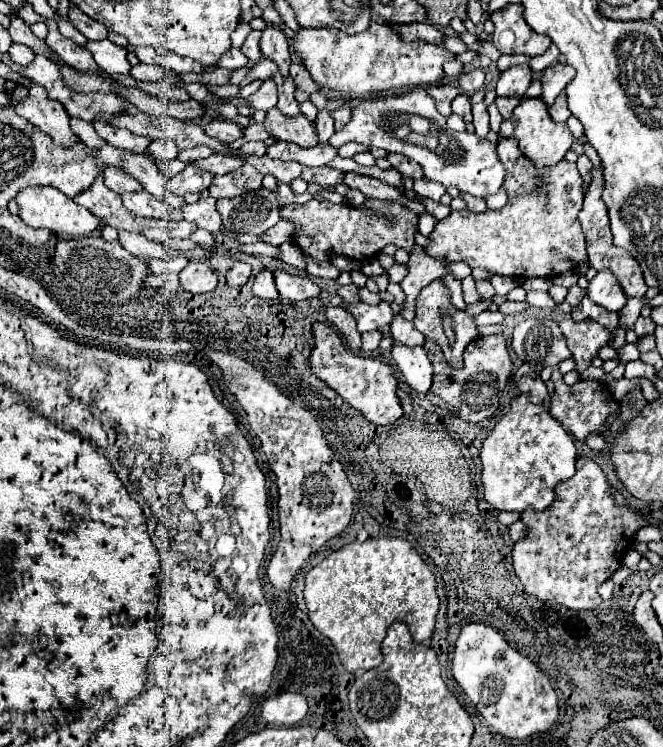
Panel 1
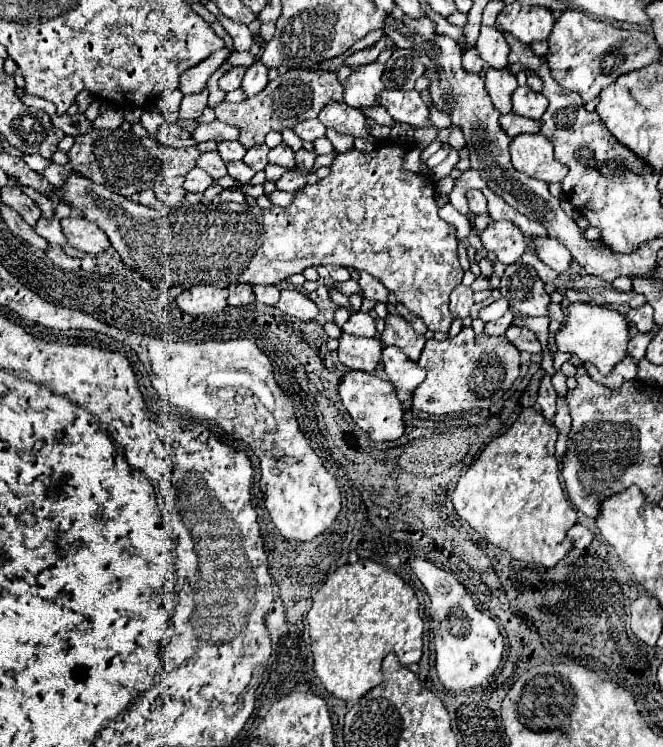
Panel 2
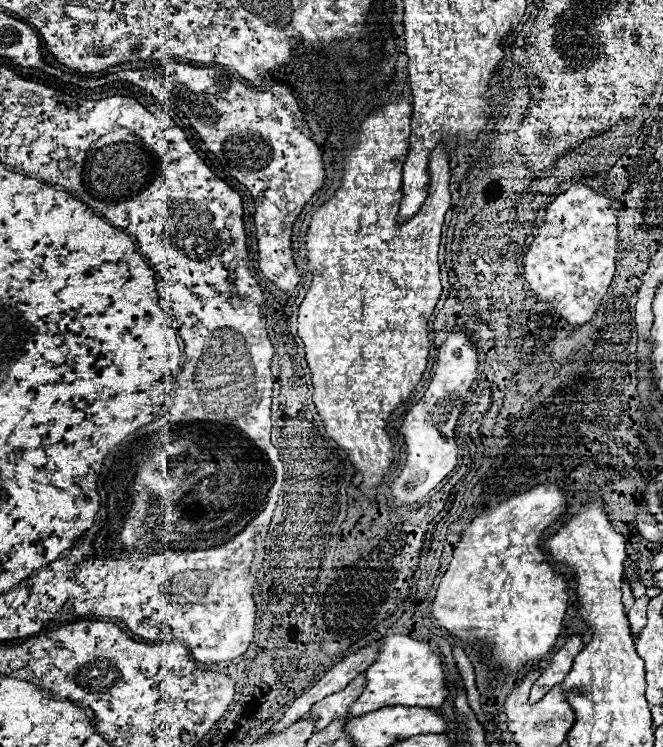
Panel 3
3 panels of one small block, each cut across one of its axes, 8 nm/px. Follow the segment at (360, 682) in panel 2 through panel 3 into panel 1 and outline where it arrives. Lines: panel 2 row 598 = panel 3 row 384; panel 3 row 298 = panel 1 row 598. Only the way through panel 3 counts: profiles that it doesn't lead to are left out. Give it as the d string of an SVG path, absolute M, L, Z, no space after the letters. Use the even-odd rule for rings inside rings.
M368 538L362 544L352 542L336 550L306 574L304 602L312 624L332 642L342 666L352 674L362 674L380 666L383 662L382 640L392 622L404 622L410 628L414 642L420 644L428 640L434 632L434 618L440 604L434 574L414 546L404 538Z

